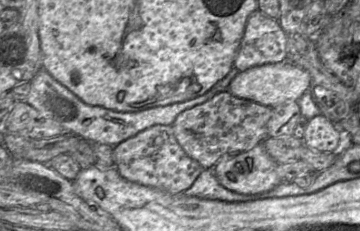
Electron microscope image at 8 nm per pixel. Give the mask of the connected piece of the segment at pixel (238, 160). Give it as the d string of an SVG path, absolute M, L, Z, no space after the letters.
M260 143L249 150L224 156L215 164L213 172L220 184L228 190L248 195L267 192L279 185L282 181L277 167L278 163L269 156L263 143Z

